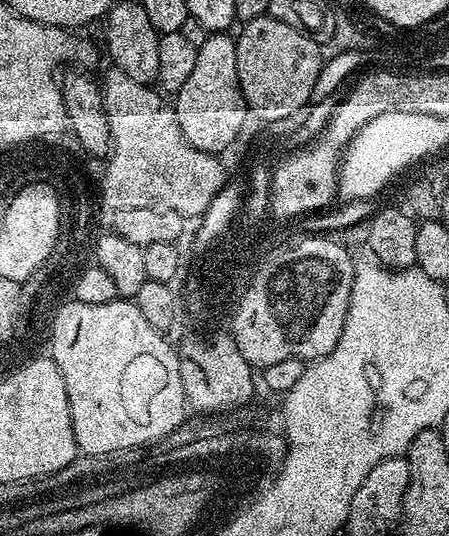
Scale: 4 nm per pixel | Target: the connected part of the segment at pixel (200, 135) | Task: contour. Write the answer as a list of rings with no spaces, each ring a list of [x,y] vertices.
[[[213,32],[197,47],[195,68],[183,88],[175,91],[171,105],[177,113],[179,128],[190,146],[208,154],[224,155],[224,150],[236,140],[245,126],[247,107],[241,94],[237,67],[237,40],[229,32]]]

